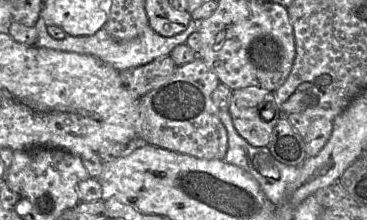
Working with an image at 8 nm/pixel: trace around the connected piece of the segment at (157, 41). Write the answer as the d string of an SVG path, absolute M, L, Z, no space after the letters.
M40 17L35 24L35 28L38 32L38 40L35 45L59 51L92 55L111 65L116 70L122 71L151 63L158 57L168 56L174 47L185 43L190 34L198 30L198 23L199 22L191 20L185 31L172 37L161 36L147 25L138 37L125 42L119 42L114 40L107 33L105 28L98 30L95 34L90 36L67 35L64 39L55 39L49 35L47 23Z

